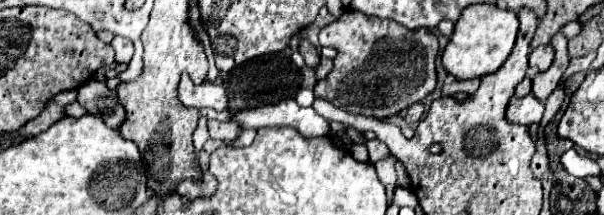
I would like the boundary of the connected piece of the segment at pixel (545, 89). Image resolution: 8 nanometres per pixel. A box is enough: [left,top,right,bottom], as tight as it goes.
[532,38,570,102]

